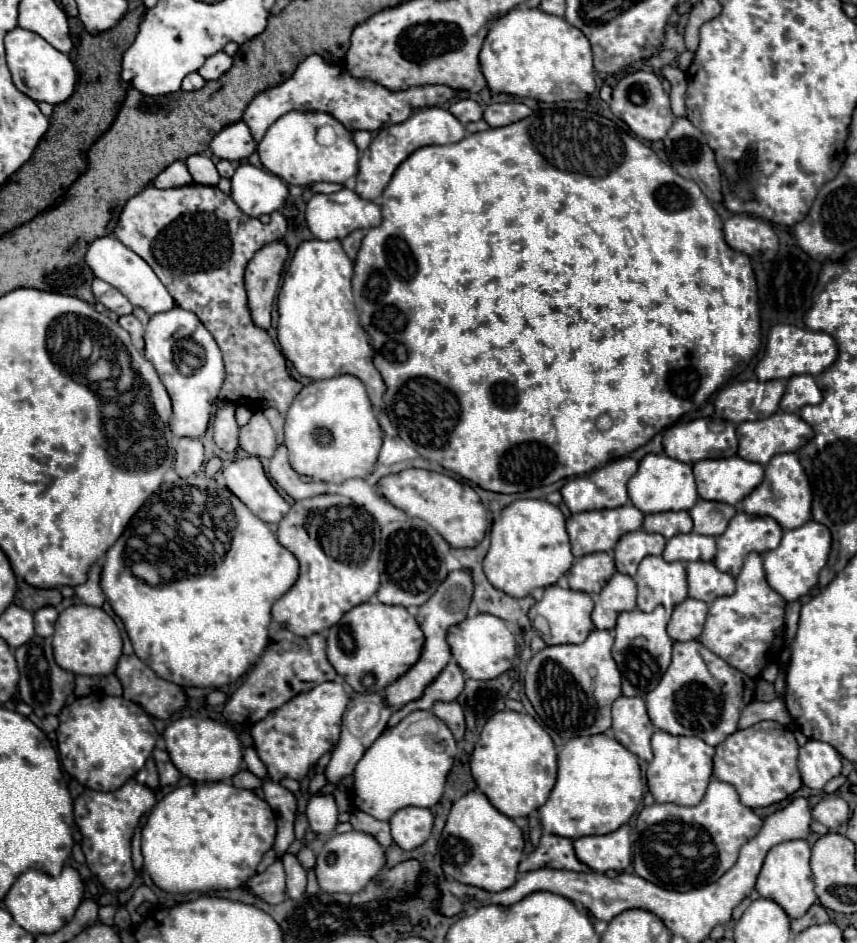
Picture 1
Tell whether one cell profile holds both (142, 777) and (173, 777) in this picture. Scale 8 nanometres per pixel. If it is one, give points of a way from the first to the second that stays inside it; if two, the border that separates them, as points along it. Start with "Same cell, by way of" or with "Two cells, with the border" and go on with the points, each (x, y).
Two cells, with the border (152, 757), (155, 761), (159, 773), (160, 786)

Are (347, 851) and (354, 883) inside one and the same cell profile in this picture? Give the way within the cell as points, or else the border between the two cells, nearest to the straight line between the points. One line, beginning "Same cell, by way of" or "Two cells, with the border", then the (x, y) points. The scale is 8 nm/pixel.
Same cell, by way of (343, 867)

